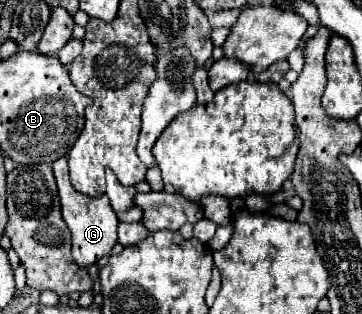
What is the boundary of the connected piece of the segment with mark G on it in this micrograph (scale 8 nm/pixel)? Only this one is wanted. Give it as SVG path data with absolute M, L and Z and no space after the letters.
M61 157L53 163L53 175L57 181L63 219L71 231L71 237L73 237L73 259L75 259L75 263L81 267L87 267L87 265L97 263L101 257L111 255L111 249L117 243L119 221L115 217L115 211L109 207L109 199L107 197L87 197L87 195L77 193L69 181L69 169L67 169L65 157Z

